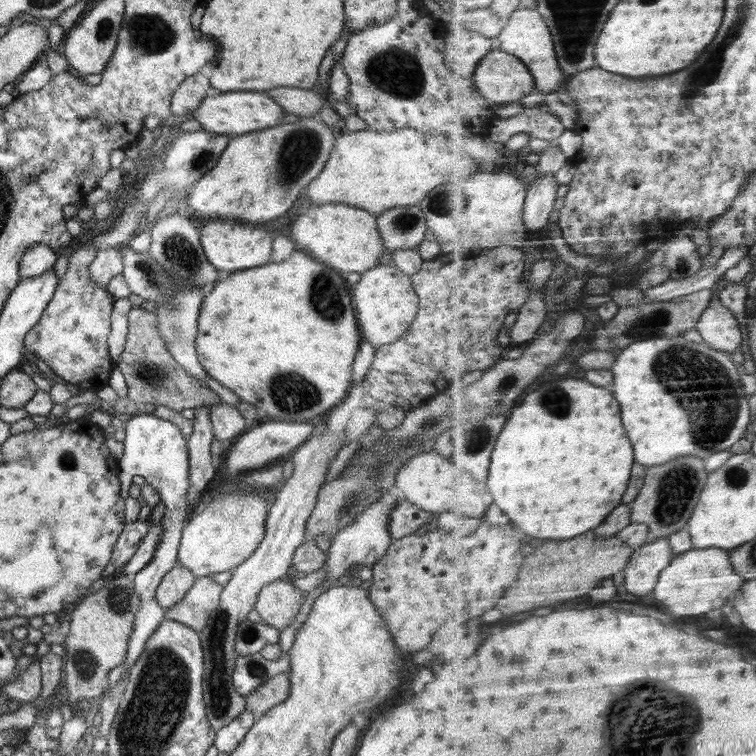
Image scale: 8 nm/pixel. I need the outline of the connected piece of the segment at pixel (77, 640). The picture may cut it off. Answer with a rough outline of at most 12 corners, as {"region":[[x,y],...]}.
{"region":[[117,574],[70,608],[68,702],[125,661],[140,601]]}

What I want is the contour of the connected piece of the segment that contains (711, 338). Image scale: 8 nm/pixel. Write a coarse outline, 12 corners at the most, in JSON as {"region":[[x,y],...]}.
{"region":[[715,294],[697,330],[712,348],[740,350],[738,318]]}

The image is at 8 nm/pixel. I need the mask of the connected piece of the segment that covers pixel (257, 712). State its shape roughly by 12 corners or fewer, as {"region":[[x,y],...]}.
{"region":[[289,673],[245,697],[257,721],[289,695]]}

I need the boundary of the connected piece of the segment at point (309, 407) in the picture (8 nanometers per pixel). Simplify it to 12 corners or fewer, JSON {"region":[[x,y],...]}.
{"region":[[234,272],[199,363],[272,420],[325,417],[361,332],[340,274]]}

